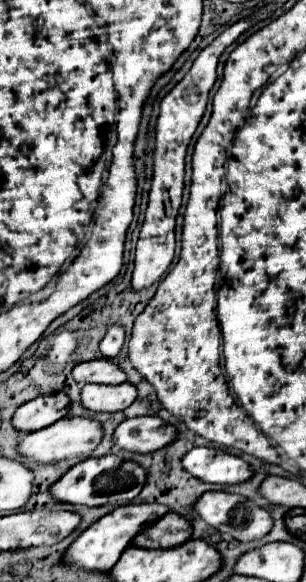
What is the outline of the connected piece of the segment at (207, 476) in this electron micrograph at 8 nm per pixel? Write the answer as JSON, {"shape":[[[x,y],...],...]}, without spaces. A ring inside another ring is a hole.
{"shape":[[[193,448],[181,458],[181,464],[191,476],[211,484],[237,484],[253,476],[247,462],[217,448]]]}

